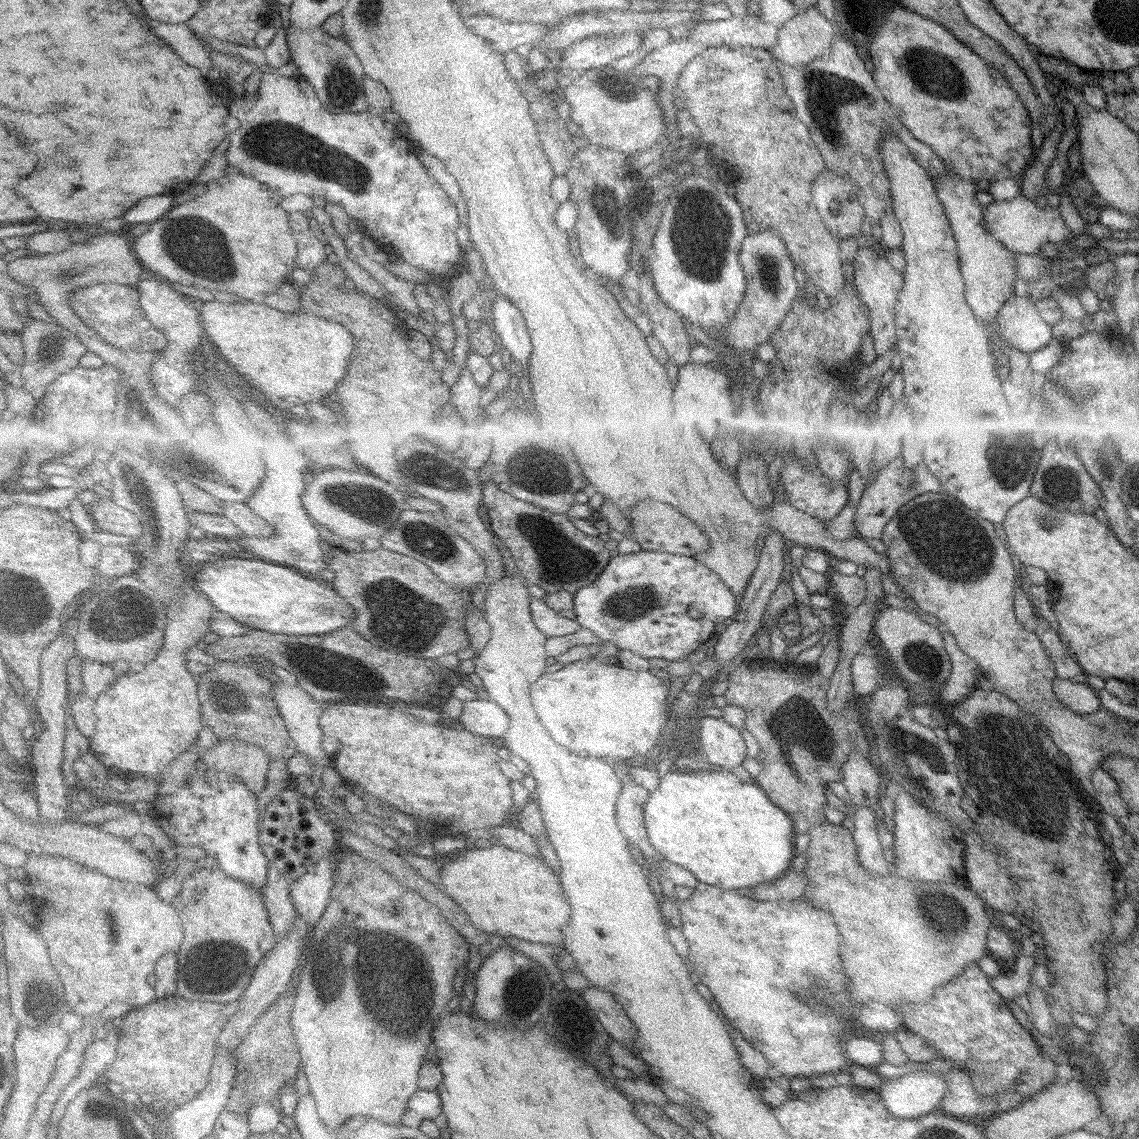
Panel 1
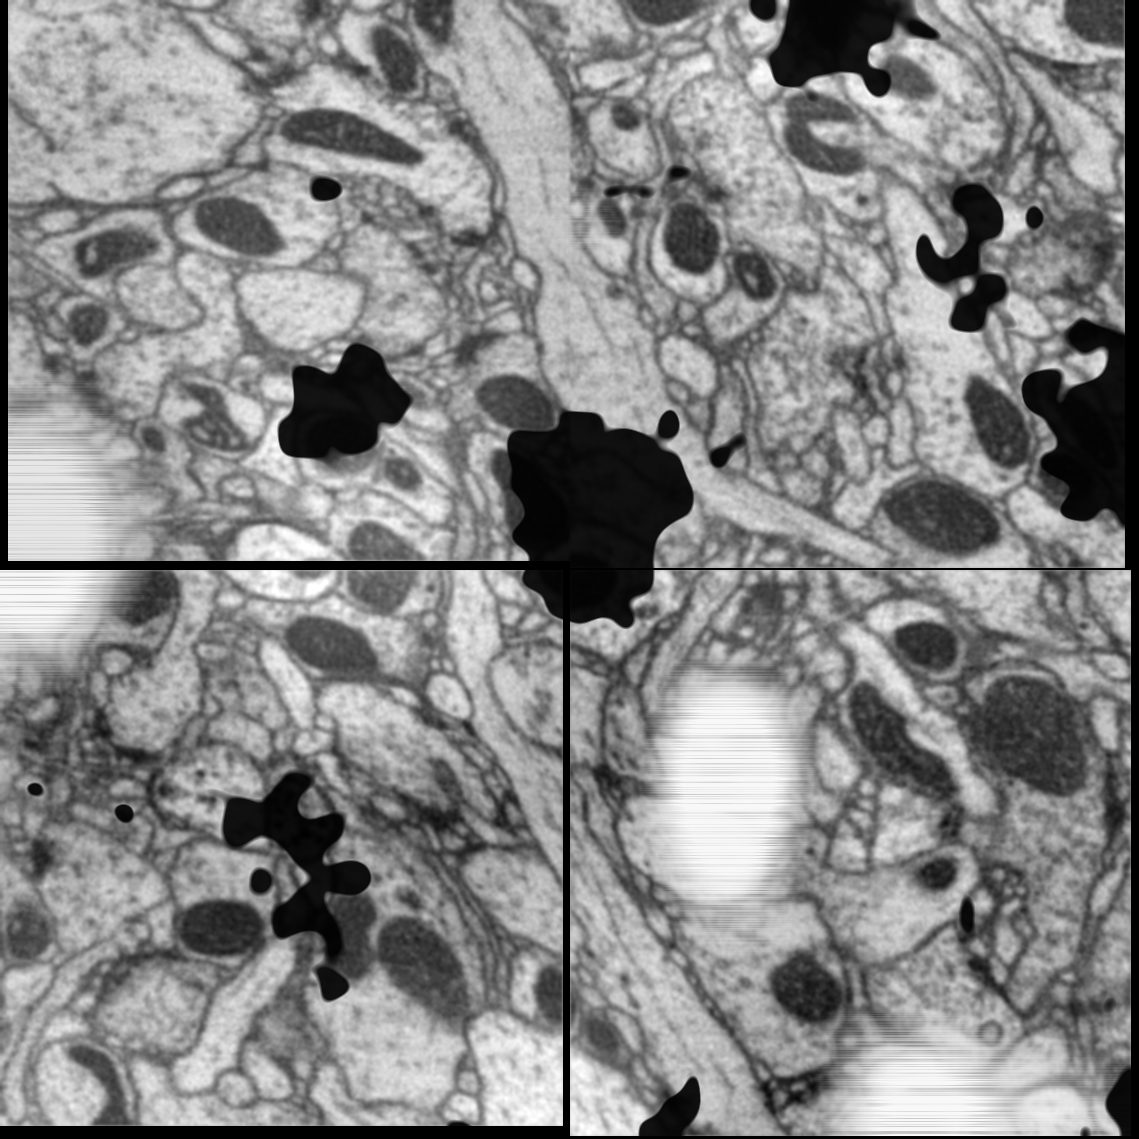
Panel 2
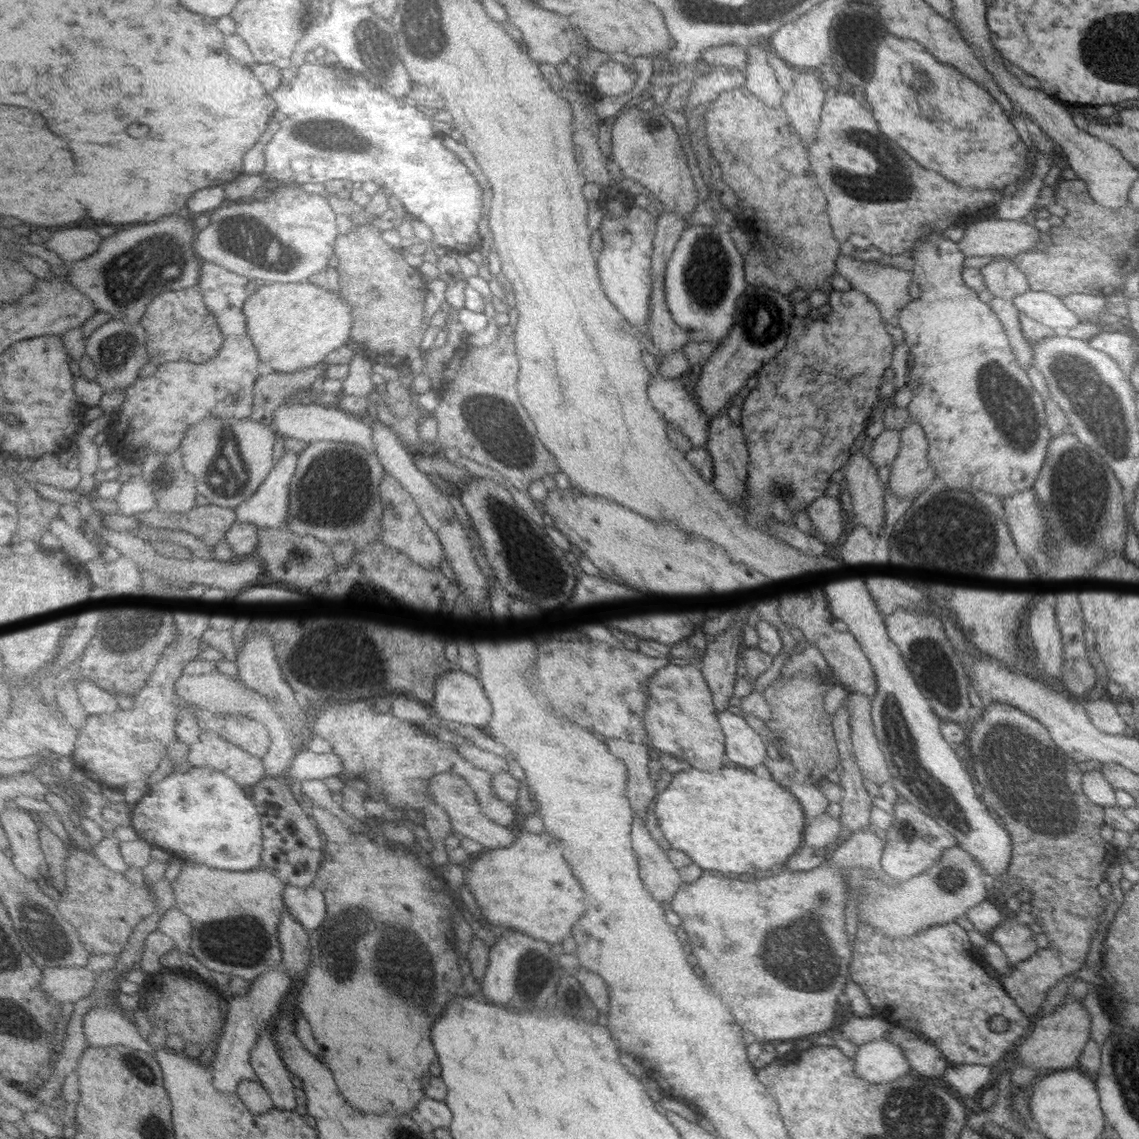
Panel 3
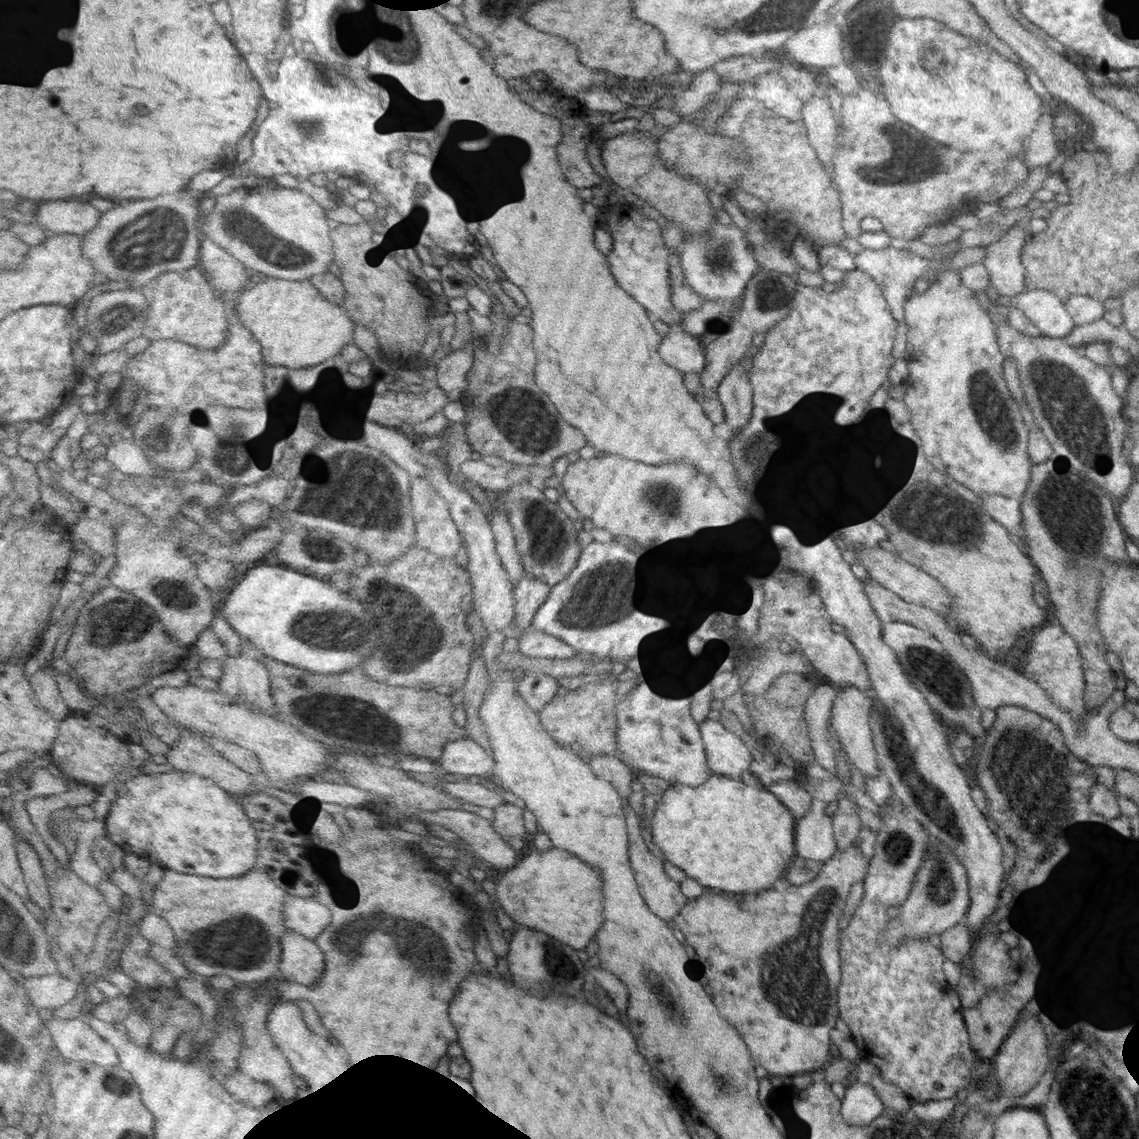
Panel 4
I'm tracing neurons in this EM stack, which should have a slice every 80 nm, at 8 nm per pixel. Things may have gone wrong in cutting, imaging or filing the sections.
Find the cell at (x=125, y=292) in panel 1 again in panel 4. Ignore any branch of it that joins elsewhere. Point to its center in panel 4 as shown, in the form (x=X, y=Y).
(x=184, y=308)

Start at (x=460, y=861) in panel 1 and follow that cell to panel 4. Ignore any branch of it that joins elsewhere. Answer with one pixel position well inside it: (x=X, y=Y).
(x=555, y=892)

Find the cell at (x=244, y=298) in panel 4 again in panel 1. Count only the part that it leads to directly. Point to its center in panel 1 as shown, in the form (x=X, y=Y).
(x=287, y=359)

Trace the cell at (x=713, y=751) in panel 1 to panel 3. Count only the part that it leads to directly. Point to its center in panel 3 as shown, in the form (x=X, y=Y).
(x=735, y=823)

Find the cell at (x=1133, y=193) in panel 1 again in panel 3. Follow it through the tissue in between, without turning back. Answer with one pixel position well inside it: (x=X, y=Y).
(x=1099, y=164)

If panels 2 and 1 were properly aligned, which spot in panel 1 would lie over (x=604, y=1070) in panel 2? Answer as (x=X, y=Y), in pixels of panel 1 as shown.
(x=572, y=1045)

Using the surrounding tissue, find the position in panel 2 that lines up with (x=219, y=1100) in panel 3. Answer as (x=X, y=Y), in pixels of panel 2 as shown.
(x=192, y=1093)

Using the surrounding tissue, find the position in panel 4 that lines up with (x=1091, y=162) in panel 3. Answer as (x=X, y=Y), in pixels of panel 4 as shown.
(x=1111, y=131)

